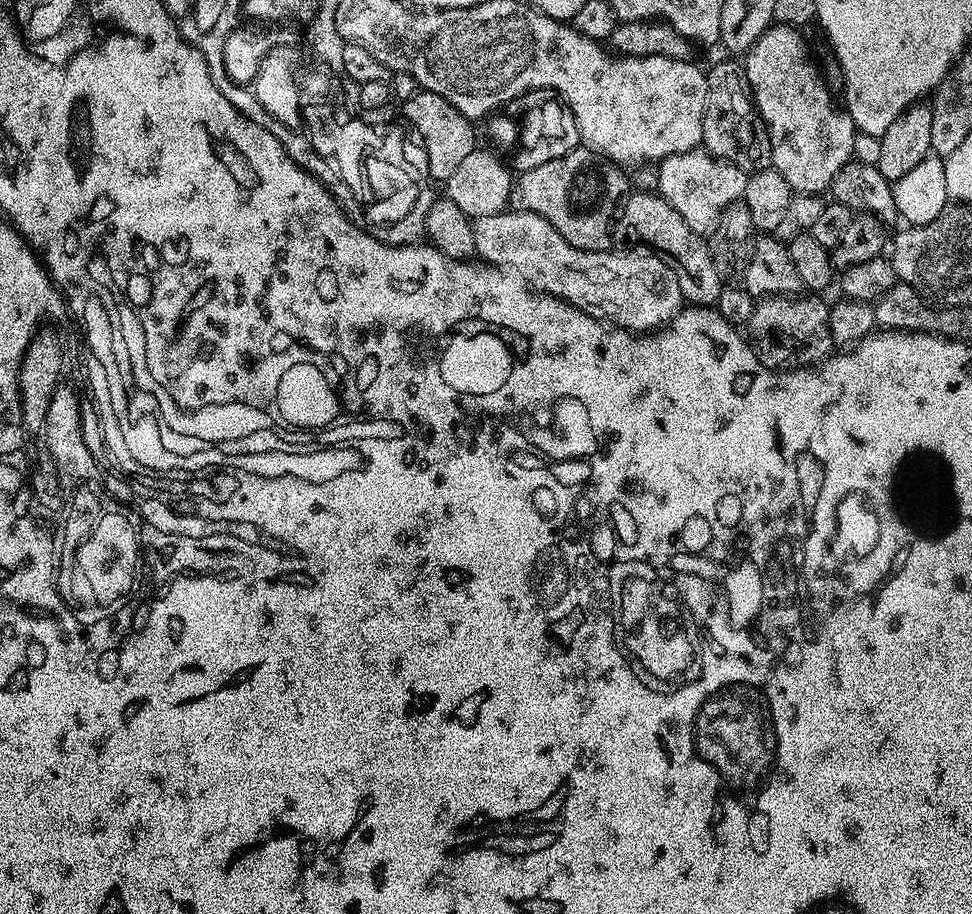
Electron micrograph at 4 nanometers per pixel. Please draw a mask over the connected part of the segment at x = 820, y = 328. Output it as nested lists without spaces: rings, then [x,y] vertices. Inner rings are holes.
[[[781,294],[761,299],[746,325],[746,332],[753,341],[768,340],[777,336],[776,348],[760,348],[760,361],[767,368],[791,370],[819,365],[834,352],[834,341],[828,321],[829,301],[820,300],[816,294]]]

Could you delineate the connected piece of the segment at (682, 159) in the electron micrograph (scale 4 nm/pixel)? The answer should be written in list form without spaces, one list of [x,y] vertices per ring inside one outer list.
[[[700,146],[688,152],[670,154],[659,161],[657,168],[660,168],[656,172],[656,180],[660,183],[659,195],[670,202],[678,214],[682,214],[686,226],[697,234],[712,232],[726,208],[743,197],[749,177],[749,173],[738,166],[716,159]]]

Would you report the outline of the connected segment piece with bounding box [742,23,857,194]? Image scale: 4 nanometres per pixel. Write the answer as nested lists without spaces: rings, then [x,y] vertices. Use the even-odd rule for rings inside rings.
[[[773,23],[743,57],[742,71],[752,102],[768,130],[772,151],[771,167],[782,174],[782,178],[786,178],[793,193],[824,194],[831,189],[834,174],[838,174],[838,170],[842,170],[842,166],[846,166],[849,160],[853,159],[857,129],[847,111],[841,110],[838,104],[836,109],[819,70],[812,65],[812,60],[808,57],[808,48],[804,45],[803,38],[796,32],[799,31],[791,24]]]

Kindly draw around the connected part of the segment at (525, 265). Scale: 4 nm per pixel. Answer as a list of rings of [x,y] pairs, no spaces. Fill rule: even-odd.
[[[505,210],[495,212],[492,216],[478,216],[472,220],[472,230],[476,256],[481,261],[495,264],[509,273],[517,272],[529,289],[547,292],[548,295],[565,300],[578,310],[590,314],[596,320],[603,320],[633,334],[648,334],[665,327],[685,303],[674,270],[670,270],[670,266],[666,266],[666,262],[662,262],[657,256],[639,256],[636,253],[639,251],[636,250],[591,252],[578,246],[570,246],[570,242],[566,242],[566,238],[562,238],[562,234],[558,234],[558,230],[538,214]]]

